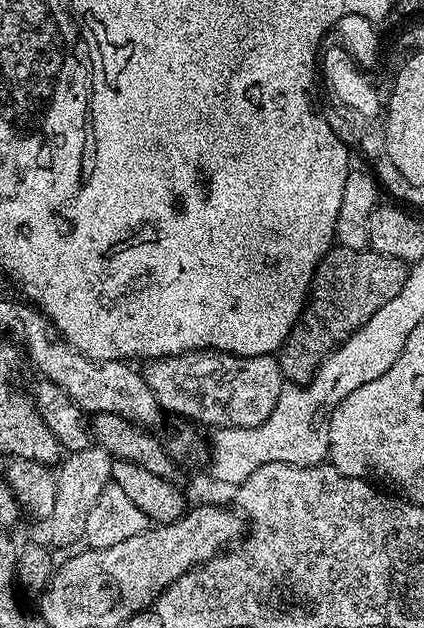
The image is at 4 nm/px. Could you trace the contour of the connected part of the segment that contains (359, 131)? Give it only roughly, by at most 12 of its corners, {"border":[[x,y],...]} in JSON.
{"border":[[327,33],[311,49],[307,109],[343,153],[364,157],[375,183],[406,186],[383,141],[387,118],[327,109]]}

